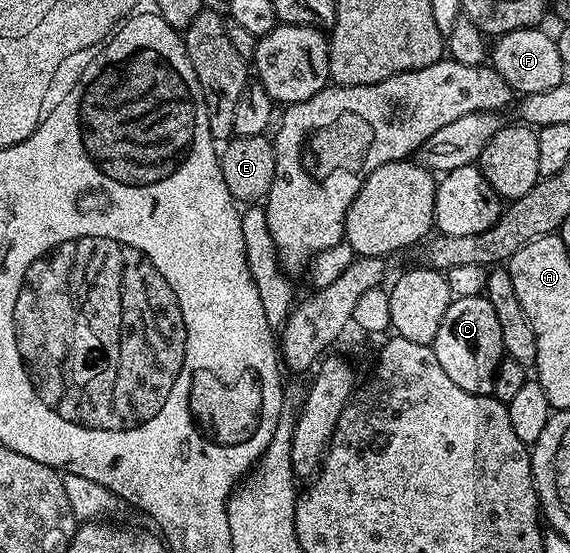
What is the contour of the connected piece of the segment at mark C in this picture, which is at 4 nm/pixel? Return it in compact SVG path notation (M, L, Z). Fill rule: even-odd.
M485 294L451 298L432 346L436 361L440 361L440 369L444 369L444 373L448 373L448 377L452 377L460 389L477 395L494 394L494 374L498 362L504 358L504 352L500 321L496 321L496 309L492 309Z

